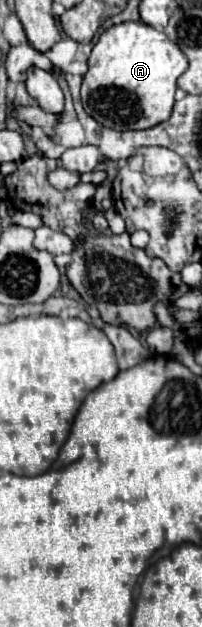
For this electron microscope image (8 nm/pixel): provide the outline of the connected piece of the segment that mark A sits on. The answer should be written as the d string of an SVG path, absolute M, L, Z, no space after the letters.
M142 21L112 25L98 37L88 57L88 73L82 81L82 105L90 117L110 129L124 131L154 127L170 117L176 79L186 69L186 55L164 31Z

